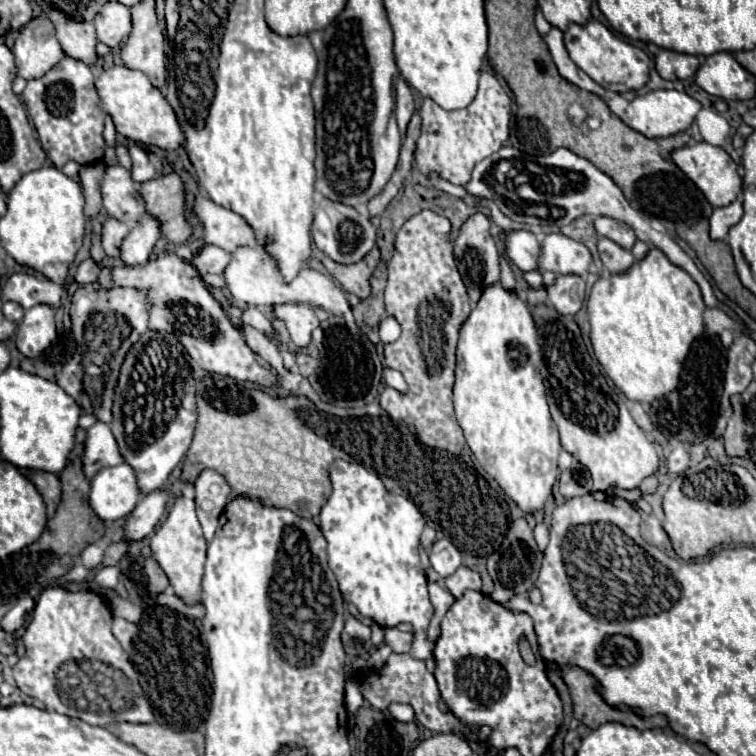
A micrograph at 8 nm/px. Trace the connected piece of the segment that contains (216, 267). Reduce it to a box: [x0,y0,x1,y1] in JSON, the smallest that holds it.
[191,245,229,277]

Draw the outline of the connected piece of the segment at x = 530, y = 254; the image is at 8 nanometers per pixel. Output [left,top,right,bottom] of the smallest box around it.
[505,229,541,271]

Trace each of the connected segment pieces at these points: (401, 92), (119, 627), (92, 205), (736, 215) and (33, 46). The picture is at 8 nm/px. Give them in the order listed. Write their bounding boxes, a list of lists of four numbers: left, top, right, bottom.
[[395,77,415,139],[113,617,137,649],[79,163,105,217],[711,199,743,241],[13,17,65,79]]

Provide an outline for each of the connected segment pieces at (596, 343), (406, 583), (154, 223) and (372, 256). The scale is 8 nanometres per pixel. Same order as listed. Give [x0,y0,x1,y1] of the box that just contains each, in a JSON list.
[[587,247,705,403],[319,459,435,661],[119,215,161,267],[323,247,379,299]]

